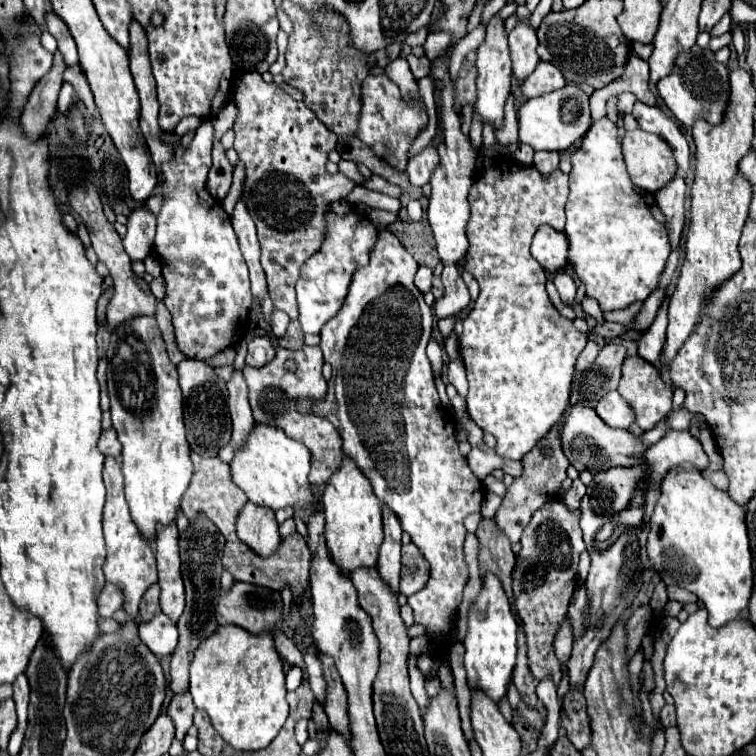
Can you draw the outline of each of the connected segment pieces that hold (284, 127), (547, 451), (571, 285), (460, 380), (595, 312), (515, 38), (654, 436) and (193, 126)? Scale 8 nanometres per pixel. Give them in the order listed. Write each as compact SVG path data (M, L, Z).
M245 72L235 94L237 102L237 120L235 120L235 134L227 130L221 138L225 148L233 146L239 158L245 162L247 176L243 184L243 198L247 202L247 210L257 224L257 236L261 242L261 266L267 274L267 286L275 308L289 314L291 320L297 318L297 300L295 300L295 282L299 278L299 270L303 262L319 250L323 242L323 212L335 200L347 198L347 194L357 186L347 176L331 176L325 170L327 154L335 148L337 136L327 130L327 126L303 104L293 100L285 94L275 82L263 82L259 72Z
M559 422L553 426L553 430L549 430L531 452L525 454L525 458L521 460L523 464L523 472L519 478L513 480L513 484L507 488L505 496L503 496L503 504L499 506L495 520L499 524L501 530L505 530L505 534L509 536L509 540L515 544L519 542L527 522L531 520L531 514L543 506L543 502L551 502L551 498L559 496L559 488L563 484L563 480L567 478L567 468L569 468L569 460L563 454L561 448L561 432L559 432Z
M559 272L553 282L555 282L555 286L557 286L559 294L561 294L561 300L563 300L565 304L573 304L573 300L575 300L575 290L577 290L575 280L573 280L569 274Z
M461 360L449 362L449 366L447 366L447 378L457 388L457 392L461 394L461 398L465 398L467 396L467 378L465 378L465 366L463 366Z
M586 296L581 305L584 312L594 317L598 324L602 324L604 322L603 312L595 299Z
M519 6L515 16L517 16L517 24L509 32L509 48L513 60L513 74L517 82L523 82L523 78L527 78L539 62L539 56L535 52L537 34L531 28L531 20L529 20L531 12L525 6Z
M667 417L663 418L663 420L661 420L661 422L659 422L655 428L653 428L653 430L645 432L645 434L641 436L641 438L643 438L643 442L647 442L649 446L651 446L651 444L657 444L657 442L659 442L659 440L665 436L666 420Z
M188 116L179 122L175 132L177 132L179 136L183 136L189 131L195 131L202 124L202 122L203 120L196 116Z

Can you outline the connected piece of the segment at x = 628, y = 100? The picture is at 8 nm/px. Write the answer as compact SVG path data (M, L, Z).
M623 93L618 96L617 114L622 114L622 111L627 115L633 110L633 106L637 98L631 93Z

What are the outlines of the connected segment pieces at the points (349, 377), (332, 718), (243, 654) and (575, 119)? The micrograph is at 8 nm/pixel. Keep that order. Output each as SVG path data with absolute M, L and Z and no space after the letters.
M381 230L371 252L371 262L363 270L355 272L339 314L321 330L319 346L325 362L329 362L333 368L327 396L317 402L301 400L297 406L305 414L317 414L335 424L343 440L343 454L349 456L369 478L375 496L399 516L403 530L411 536L411 542L429 562L429 582L419 592L409 596L409 606L415 612L415 622L425 624L427 634L433 636L437 648L441 648L443 638L447 638L455 624L455 612L461 604L463 588L469 578L463 558L463 540L467 534L463 520L465 516L481 510L485 488L483 482L471 472L467 458L459 454L459 446L455 442L455 418L445 412L439 402L431 364L425 354L433 326L433 312L413 284L417 268L417 262L401 246L397 236L389 230Z
M319 656L319 660L323 664L323 678L327 682L325 714L329 718L329 724L349 740L351 734L349 734L349 718L347 718L347 692L343 688L339 672L335 670L333 660L327 656Z
M219 626L195 648L189 692L195 706L209 714L213 728L237 750L267 748L289 716L283 660L269 632L251 634L239 626Z
M565 84L563 88L527 100L517 114L519 144L528 144L533 150L567 150L579 140L591 126L589 96L577 84Z

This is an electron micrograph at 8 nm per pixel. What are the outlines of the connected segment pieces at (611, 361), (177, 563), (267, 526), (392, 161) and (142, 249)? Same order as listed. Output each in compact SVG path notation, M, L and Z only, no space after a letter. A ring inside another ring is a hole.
M605 344L589 370L571 382L571 404L583 404L587 408L595 408L605 392L617 390L617 382L621 378L621 366L627 356L625 346L621 344Z
M175 522L159 524L155 534L157 544L157 568L159 568L159 586L161 586L161 610L177 622L185 608L185 590L181 578L181 560L179 560L179 532Z
M247 502L237 516L237 536L261 556L271 556L279 546L279 530L275 512Z
M369 74L361 84L361 112L359 112L359 126L355 136L363 140L365 144L383 144L387 148L387 164L397 170L405 172L407 160L409 160L409 148L413 140L427 128L429 116L423 104L423 98L419 92L409 94L409 98L403 98L399 86L387 76Z
M145 204L131 212L127 220L127 236L123 238L123 246L129 258L145 260L151 254L155 226L157 226L157 218Z

